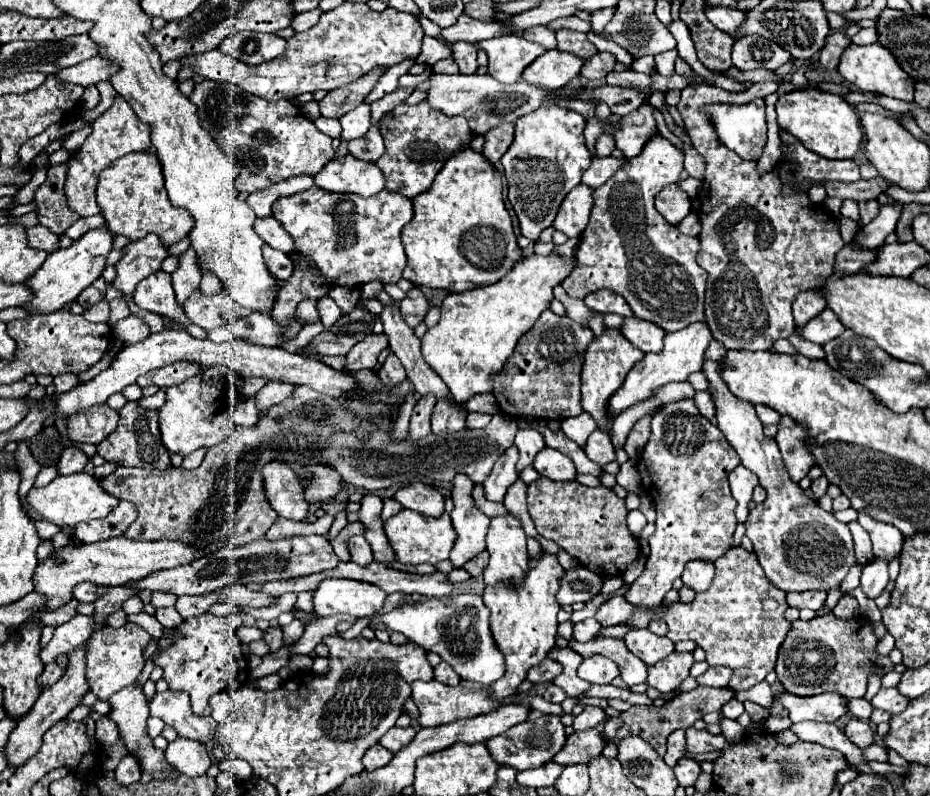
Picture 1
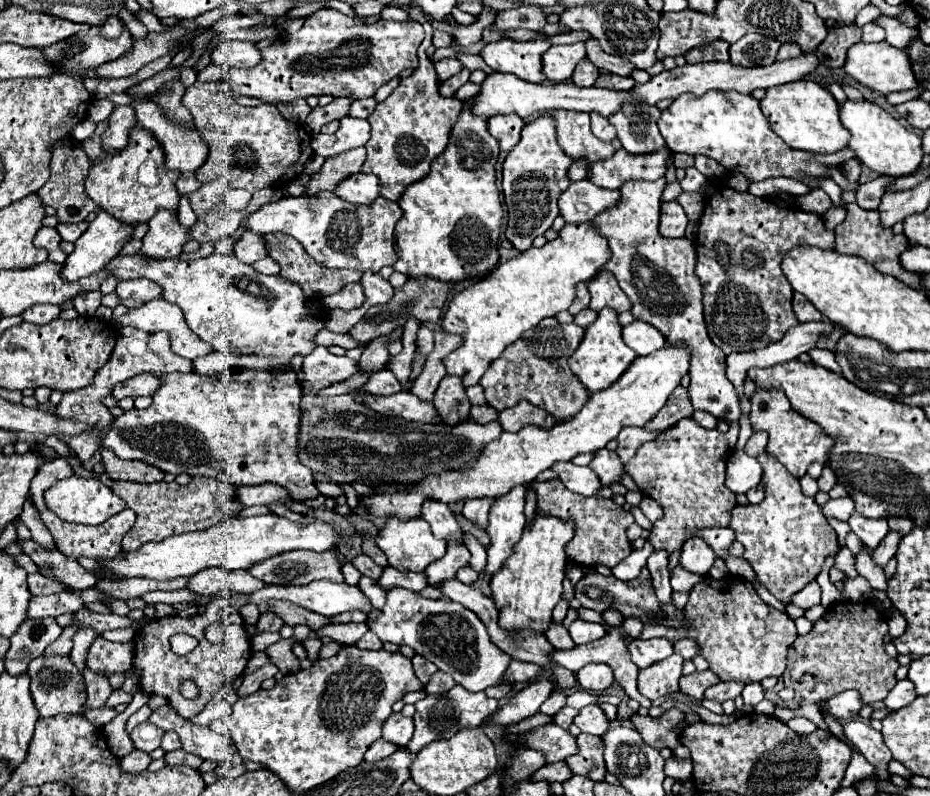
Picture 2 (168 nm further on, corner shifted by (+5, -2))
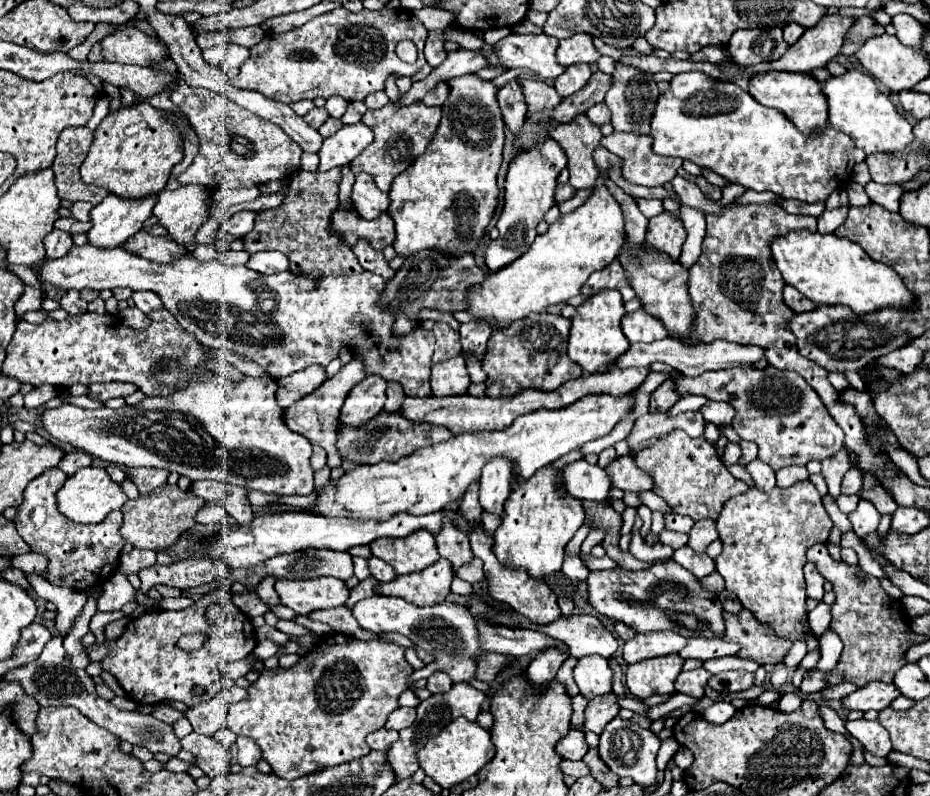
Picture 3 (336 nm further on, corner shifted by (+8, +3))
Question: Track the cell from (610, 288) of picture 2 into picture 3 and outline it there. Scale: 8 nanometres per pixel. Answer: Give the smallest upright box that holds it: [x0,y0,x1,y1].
[582,259,634,301]

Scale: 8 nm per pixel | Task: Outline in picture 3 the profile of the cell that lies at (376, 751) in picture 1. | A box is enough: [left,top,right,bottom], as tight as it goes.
[366,729,398,751]

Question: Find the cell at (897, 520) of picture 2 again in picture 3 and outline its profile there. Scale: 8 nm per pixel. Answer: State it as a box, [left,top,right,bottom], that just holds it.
[860,487,898,515]

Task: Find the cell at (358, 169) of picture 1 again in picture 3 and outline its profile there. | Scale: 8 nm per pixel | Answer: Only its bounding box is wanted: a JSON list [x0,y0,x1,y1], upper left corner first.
[352,173,390,219]

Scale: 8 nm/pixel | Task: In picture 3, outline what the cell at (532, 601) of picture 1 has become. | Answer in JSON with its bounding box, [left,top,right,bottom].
[494,467,584,579]

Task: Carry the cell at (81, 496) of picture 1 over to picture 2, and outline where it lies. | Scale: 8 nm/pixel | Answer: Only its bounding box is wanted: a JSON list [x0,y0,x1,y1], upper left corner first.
[45,476,125,526]

